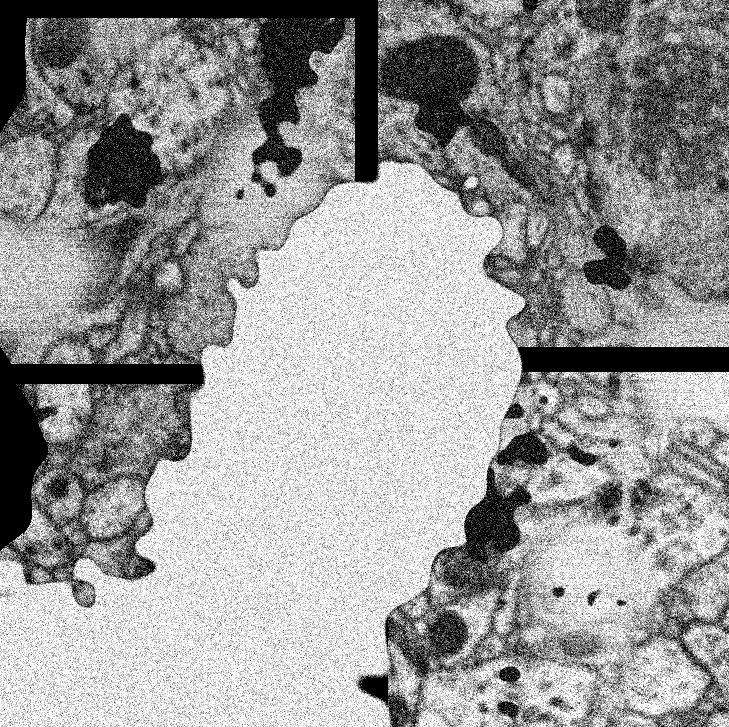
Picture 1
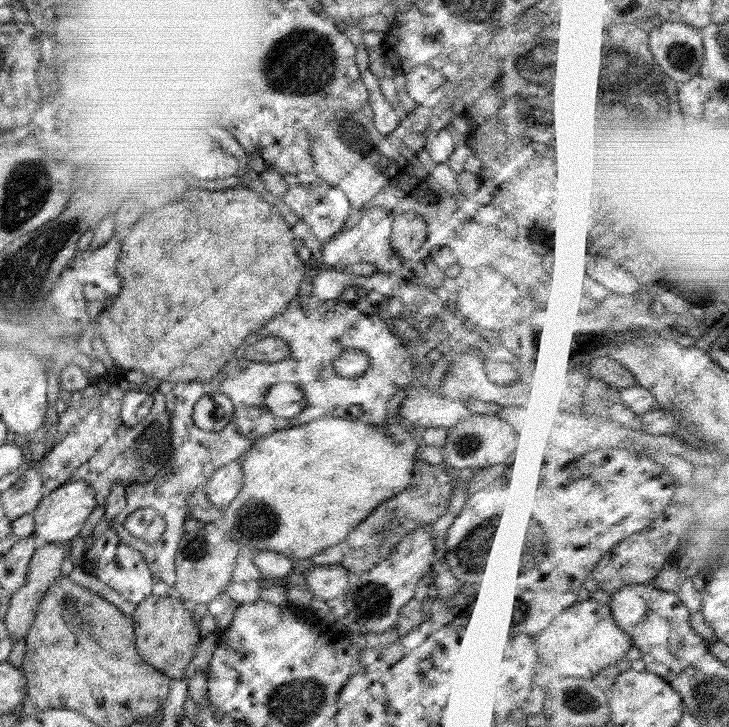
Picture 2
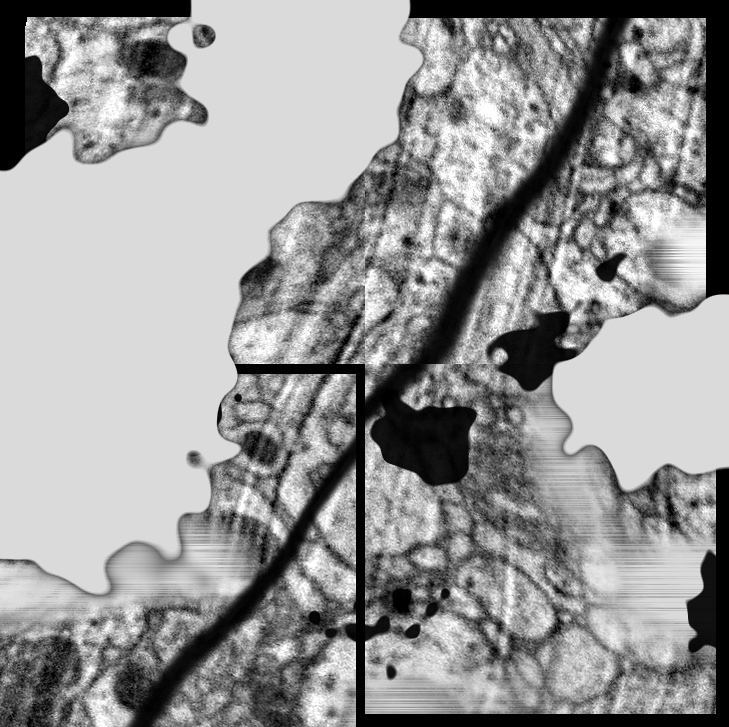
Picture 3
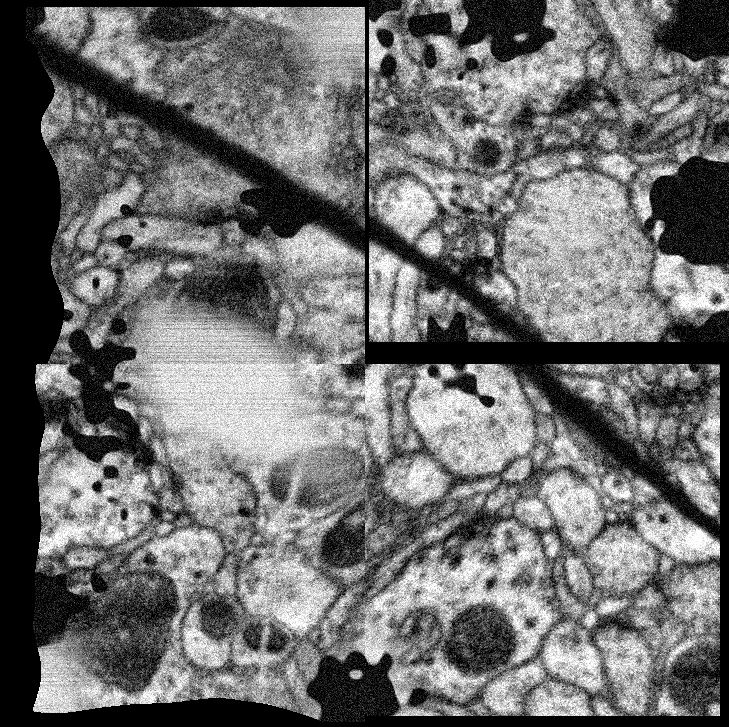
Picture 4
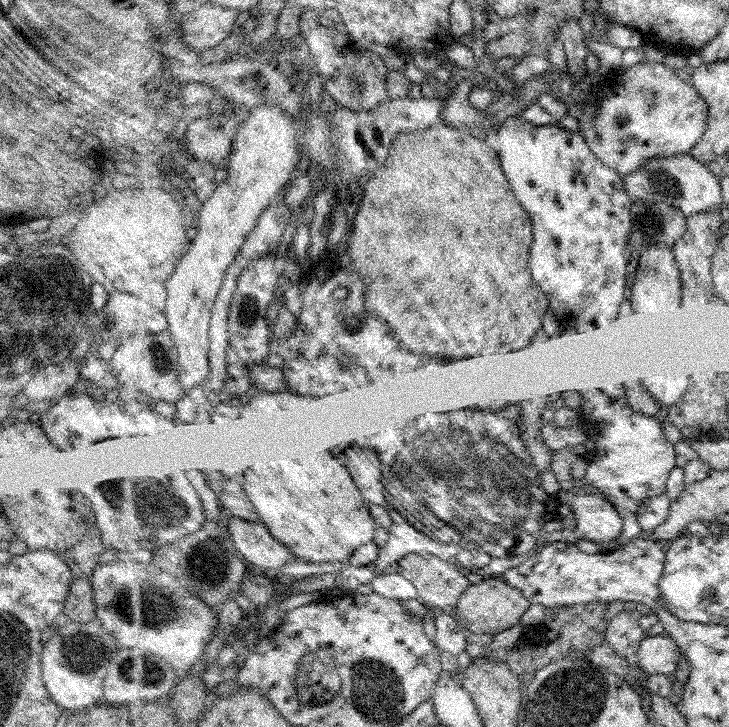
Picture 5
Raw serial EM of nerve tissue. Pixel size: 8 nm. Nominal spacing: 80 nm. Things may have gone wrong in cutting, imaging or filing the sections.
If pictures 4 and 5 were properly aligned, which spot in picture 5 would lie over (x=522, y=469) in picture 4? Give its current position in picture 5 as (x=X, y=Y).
(x=373, y=555)

